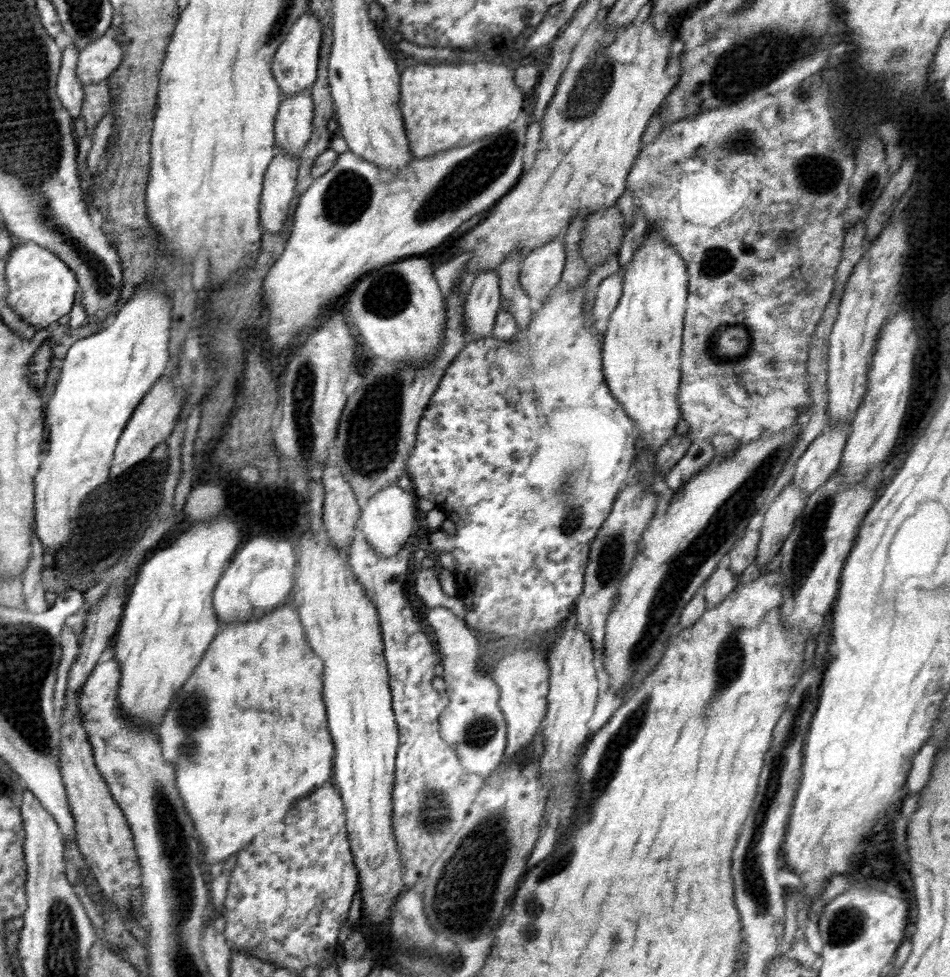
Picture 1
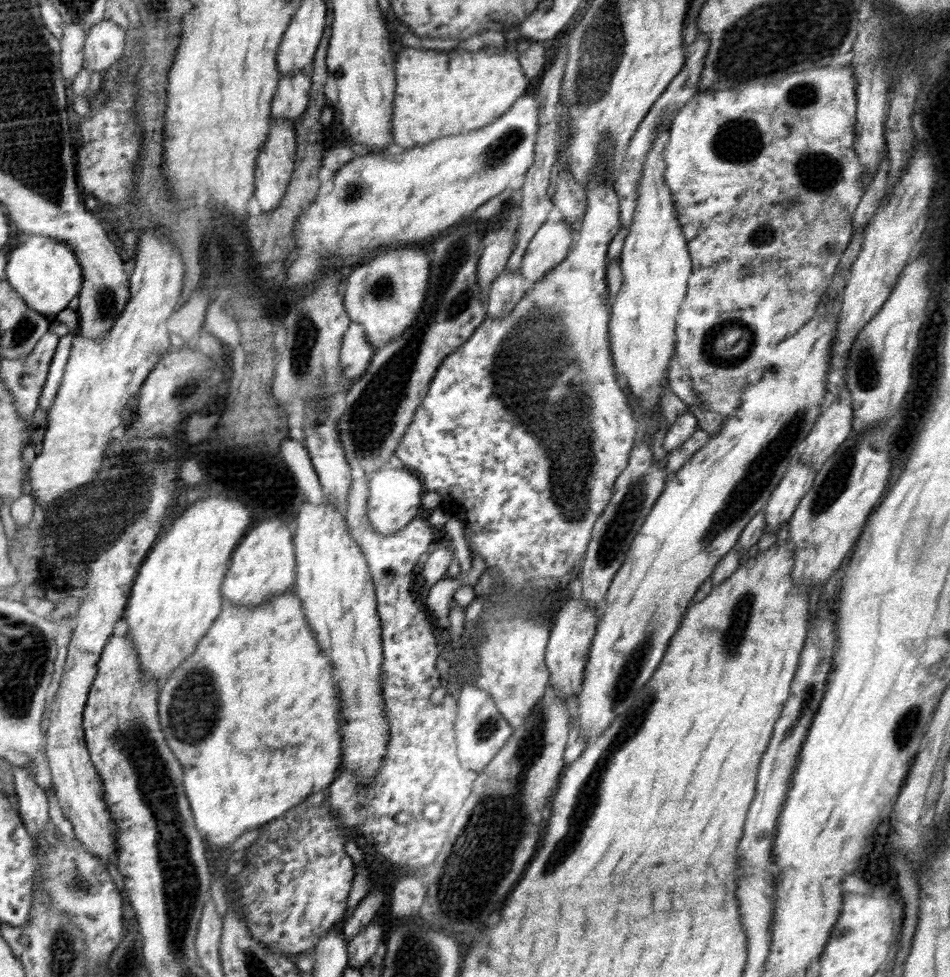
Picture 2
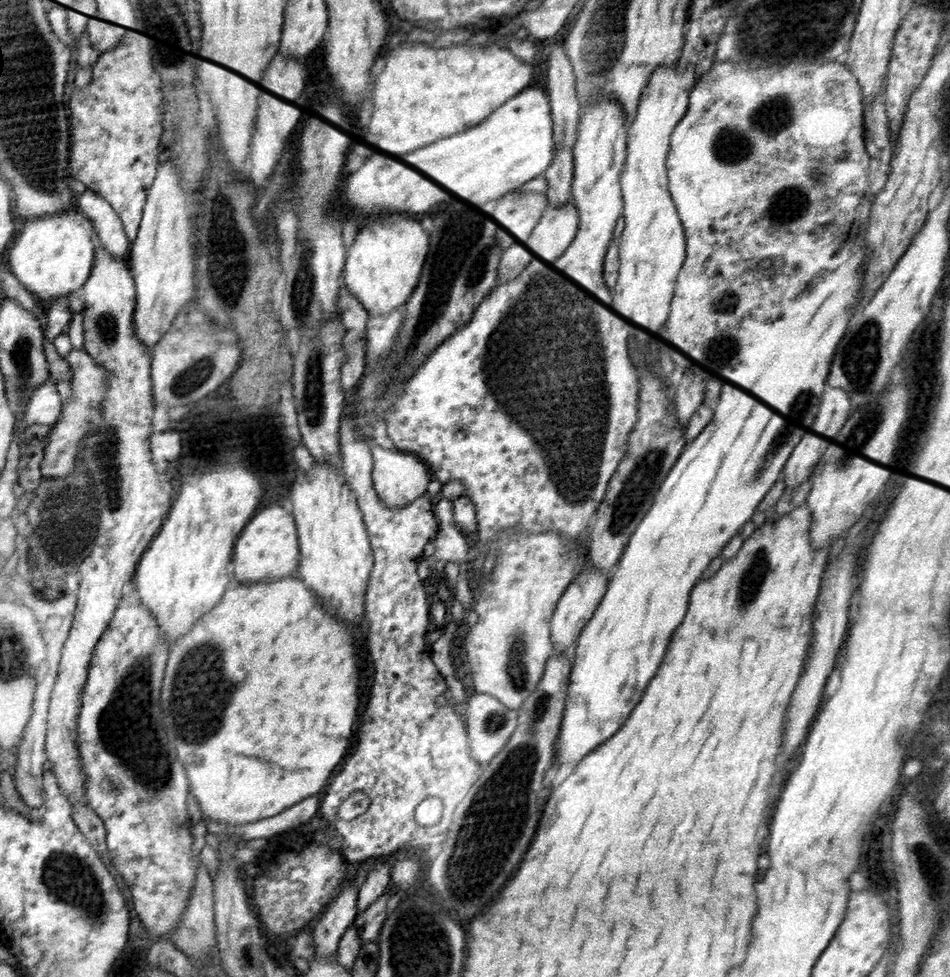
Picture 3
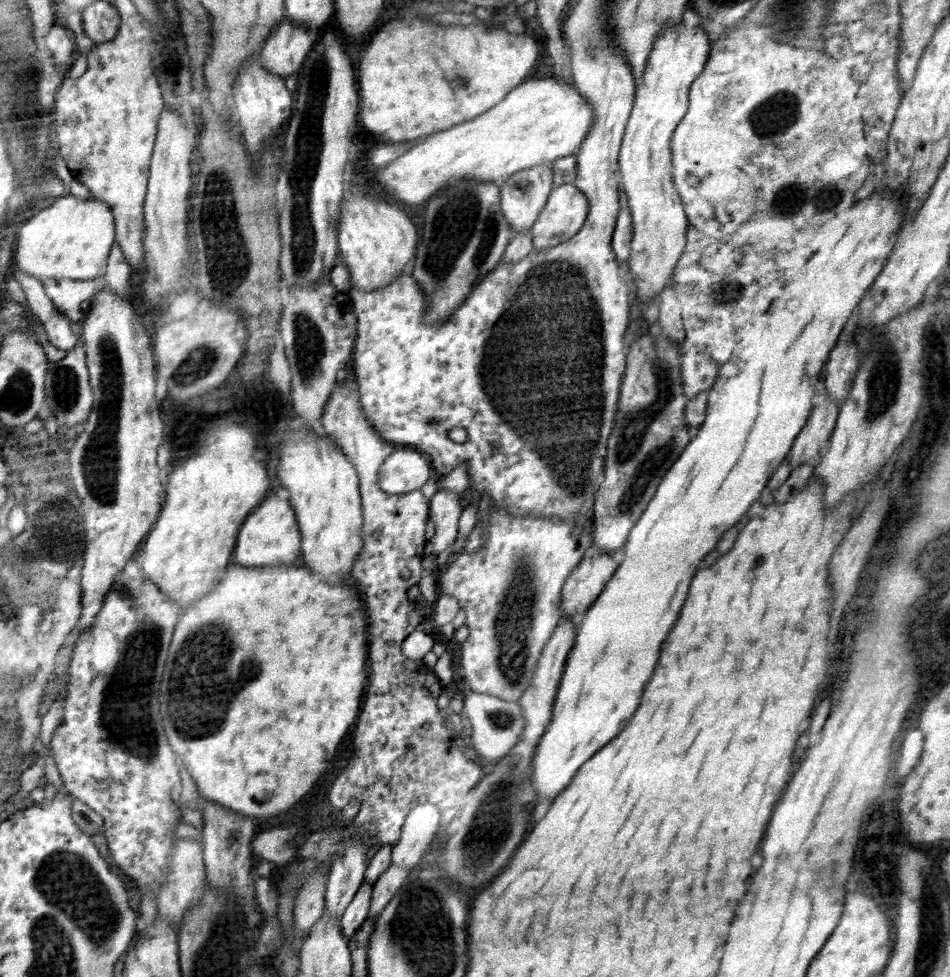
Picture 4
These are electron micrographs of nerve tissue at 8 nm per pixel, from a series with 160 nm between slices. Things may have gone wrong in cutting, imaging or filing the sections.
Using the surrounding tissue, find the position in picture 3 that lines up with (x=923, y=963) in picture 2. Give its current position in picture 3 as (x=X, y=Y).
(x=924, y=961)

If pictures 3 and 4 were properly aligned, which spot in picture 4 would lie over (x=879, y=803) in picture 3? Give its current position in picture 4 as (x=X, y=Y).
(x=878, y=806)

